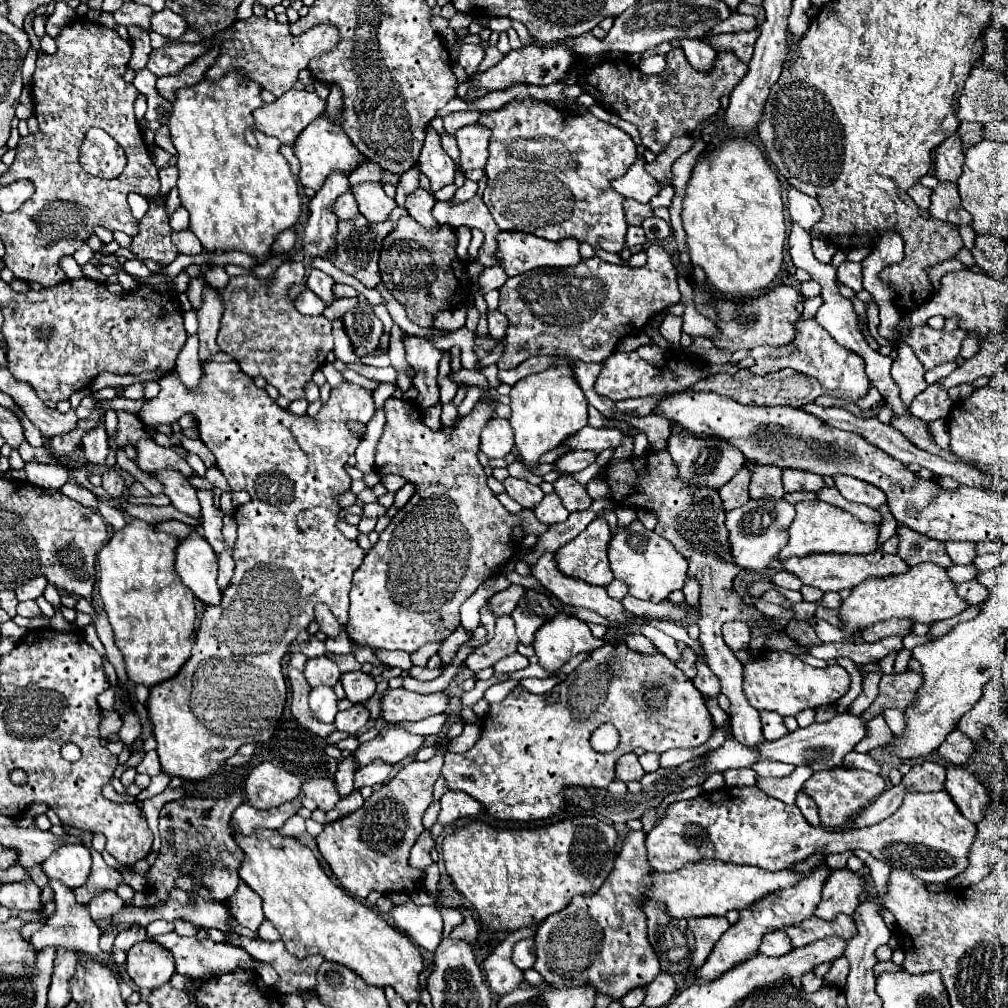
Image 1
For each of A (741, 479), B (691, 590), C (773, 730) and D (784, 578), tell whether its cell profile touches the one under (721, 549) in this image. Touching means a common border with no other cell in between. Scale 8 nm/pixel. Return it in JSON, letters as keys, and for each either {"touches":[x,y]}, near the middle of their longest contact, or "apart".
{"A":{"touches":[721,500]},"B":{"touches":[699,587]},"C":{"touches":[761,726]},"D":"apart"}

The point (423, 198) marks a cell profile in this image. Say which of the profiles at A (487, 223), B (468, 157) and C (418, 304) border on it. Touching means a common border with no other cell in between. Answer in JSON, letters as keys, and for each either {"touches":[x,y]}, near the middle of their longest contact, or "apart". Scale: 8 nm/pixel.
{"A":{"touches":[433,216]},"B":"apart","C":{"touches":[421,226]}}

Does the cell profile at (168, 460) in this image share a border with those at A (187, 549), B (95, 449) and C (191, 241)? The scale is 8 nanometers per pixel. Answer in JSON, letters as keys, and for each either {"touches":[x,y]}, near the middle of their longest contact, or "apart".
{"A":"apart","B":"apart","C":"apart"}

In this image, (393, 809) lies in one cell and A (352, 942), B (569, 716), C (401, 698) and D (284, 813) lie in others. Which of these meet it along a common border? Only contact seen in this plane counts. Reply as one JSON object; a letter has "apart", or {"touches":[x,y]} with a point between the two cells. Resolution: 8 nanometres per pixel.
{"A":{"touches":[347,892]},"B":{"touches":[442,763]},"C":"apart","D":"apart"}

